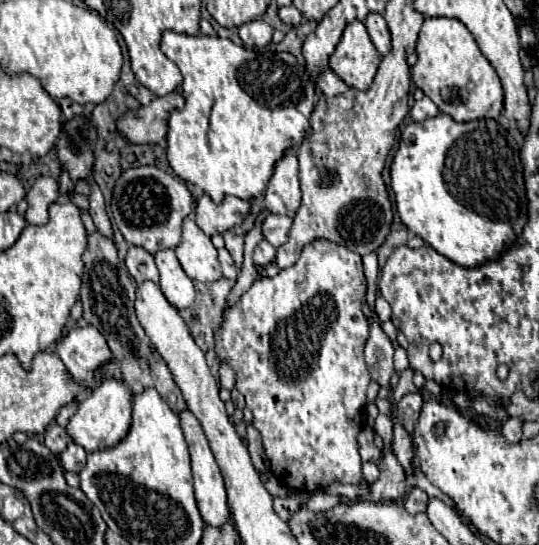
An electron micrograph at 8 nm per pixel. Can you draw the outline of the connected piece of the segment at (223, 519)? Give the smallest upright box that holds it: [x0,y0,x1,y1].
[179,411,231,527]

